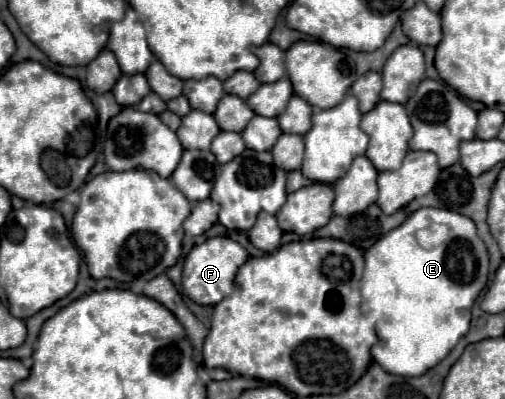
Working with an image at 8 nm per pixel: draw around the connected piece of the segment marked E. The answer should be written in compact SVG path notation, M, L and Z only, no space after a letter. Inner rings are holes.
M446 207L421 208L408 216L403 225L383 235L371 249L365 251L365 273L361 279L361 313L379 317L375 323L381 343L373 345L373 361L391 375L419 377L459 343L471 321L471 307L487 285L489 255L479 239L473 221Z

